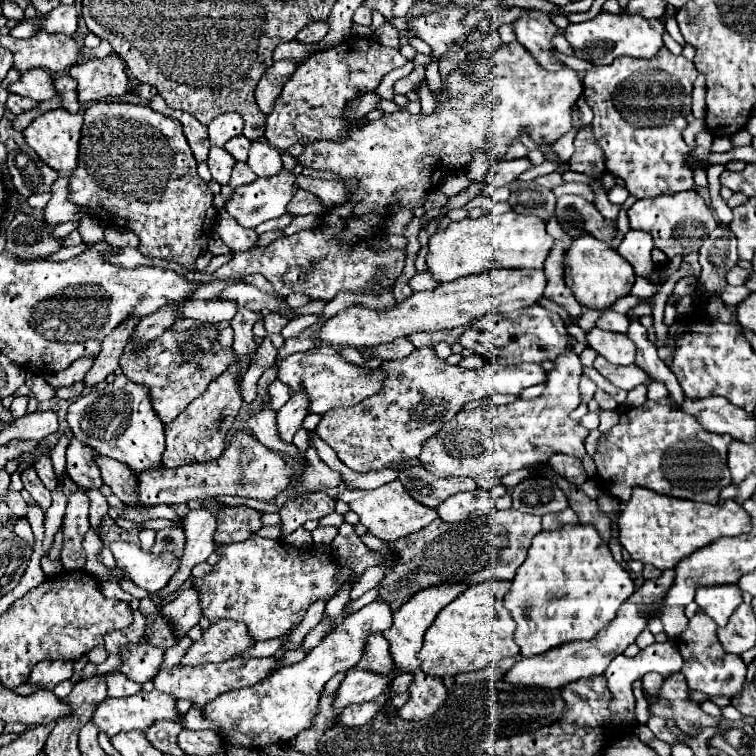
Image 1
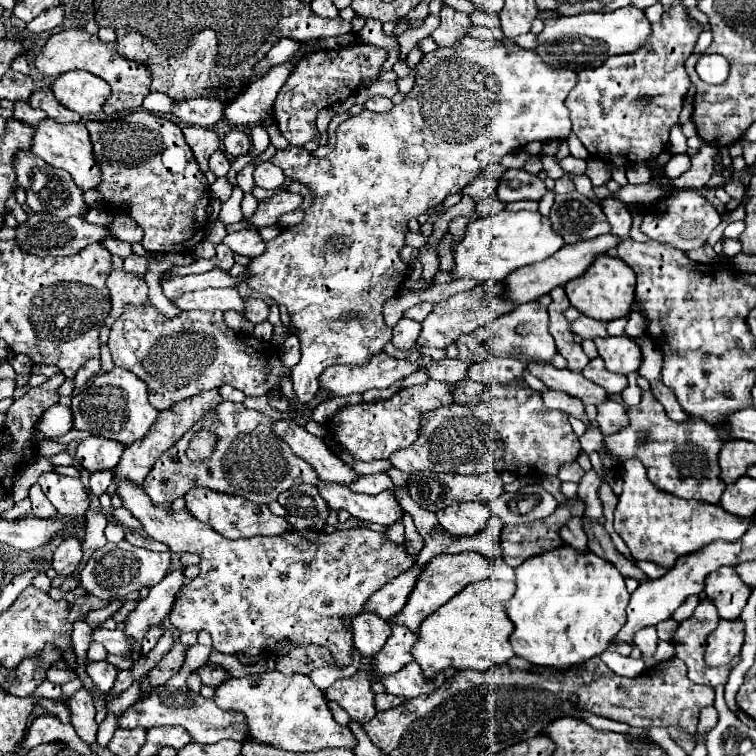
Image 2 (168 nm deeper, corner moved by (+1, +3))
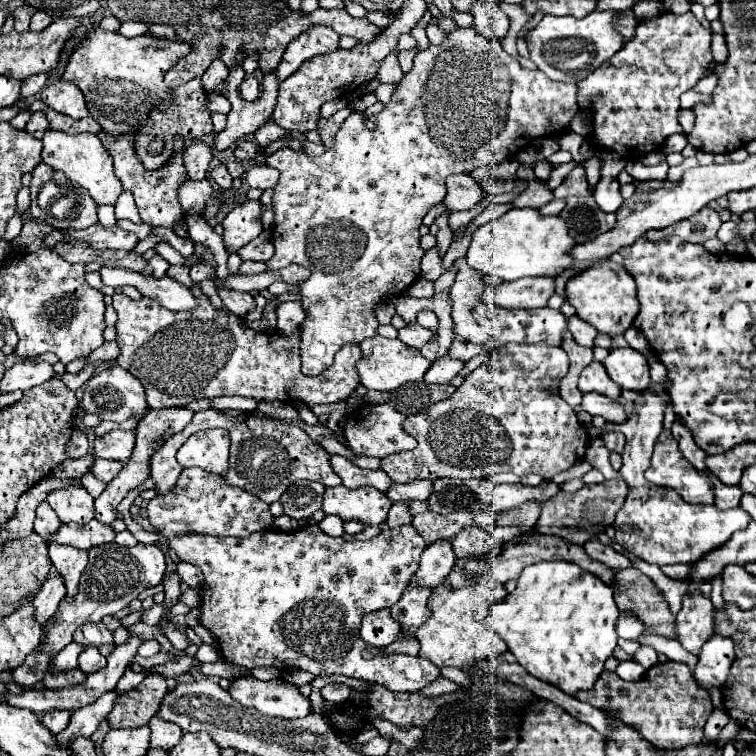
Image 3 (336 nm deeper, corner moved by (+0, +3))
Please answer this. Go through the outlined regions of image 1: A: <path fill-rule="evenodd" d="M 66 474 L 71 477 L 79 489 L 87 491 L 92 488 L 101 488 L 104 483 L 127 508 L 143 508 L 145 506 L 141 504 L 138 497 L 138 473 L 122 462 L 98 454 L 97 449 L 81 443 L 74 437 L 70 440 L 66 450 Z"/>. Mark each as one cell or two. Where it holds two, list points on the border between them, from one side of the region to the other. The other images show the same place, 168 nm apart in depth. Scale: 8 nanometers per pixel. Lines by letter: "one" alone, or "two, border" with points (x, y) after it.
A: two, border (97, 453), (95, 461), (103, 482)

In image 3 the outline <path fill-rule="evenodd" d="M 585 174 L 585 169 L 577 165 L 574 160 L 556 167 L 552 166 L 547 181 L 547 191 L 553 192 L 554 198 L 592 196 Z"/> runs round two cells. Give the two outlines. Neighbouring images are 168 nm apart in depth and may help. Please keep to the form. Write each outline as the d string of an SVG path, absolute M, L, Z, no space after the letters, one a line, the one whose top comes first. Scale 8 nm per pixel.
M571 160L569 163L561 163L560 165L552 166L551 172L549 175L549 180L547 181L547 191L553 192L553 190L556 187L559 187L561 183L563 183L563 180L567 175L569 175L570 171L574 169L574 167L577 166L577 163L575 161Z
M577 165L565 177L563 183L553 190L554 198L566 198L570 196L587 197L592 196L589 191L587 179L585 179L585 169Z

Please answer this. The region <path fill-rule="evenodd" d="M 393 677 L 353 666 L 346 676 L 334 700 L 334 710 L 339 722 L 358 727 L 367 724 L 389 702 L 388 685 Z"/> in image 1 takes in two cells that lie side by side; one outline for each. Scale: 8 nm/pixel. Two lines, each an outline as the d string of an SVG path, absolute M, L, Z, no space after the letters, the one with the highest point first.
M353 666L346 671L345 679L336 691L333 704L336 715L340 716L342 709L350 704L370 702L380 694L387 694L392 679L393 677Z
M380 694L380 696L377 696L375 700L370 700L370 702L350 704L345 709L342 709L339 722L350 727L363 726L367 722L370 722L379 711L382 711L382 708L388 702L388 695Z

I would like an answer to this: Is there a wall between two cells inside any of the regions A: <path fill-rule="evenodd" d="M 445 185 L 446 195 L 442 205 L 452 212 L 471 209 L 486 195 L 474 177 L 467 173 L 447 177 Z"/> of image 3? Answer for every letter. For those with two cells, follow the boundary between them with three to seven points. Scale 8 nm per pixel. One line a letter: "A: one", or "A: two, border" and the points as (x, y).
A: one

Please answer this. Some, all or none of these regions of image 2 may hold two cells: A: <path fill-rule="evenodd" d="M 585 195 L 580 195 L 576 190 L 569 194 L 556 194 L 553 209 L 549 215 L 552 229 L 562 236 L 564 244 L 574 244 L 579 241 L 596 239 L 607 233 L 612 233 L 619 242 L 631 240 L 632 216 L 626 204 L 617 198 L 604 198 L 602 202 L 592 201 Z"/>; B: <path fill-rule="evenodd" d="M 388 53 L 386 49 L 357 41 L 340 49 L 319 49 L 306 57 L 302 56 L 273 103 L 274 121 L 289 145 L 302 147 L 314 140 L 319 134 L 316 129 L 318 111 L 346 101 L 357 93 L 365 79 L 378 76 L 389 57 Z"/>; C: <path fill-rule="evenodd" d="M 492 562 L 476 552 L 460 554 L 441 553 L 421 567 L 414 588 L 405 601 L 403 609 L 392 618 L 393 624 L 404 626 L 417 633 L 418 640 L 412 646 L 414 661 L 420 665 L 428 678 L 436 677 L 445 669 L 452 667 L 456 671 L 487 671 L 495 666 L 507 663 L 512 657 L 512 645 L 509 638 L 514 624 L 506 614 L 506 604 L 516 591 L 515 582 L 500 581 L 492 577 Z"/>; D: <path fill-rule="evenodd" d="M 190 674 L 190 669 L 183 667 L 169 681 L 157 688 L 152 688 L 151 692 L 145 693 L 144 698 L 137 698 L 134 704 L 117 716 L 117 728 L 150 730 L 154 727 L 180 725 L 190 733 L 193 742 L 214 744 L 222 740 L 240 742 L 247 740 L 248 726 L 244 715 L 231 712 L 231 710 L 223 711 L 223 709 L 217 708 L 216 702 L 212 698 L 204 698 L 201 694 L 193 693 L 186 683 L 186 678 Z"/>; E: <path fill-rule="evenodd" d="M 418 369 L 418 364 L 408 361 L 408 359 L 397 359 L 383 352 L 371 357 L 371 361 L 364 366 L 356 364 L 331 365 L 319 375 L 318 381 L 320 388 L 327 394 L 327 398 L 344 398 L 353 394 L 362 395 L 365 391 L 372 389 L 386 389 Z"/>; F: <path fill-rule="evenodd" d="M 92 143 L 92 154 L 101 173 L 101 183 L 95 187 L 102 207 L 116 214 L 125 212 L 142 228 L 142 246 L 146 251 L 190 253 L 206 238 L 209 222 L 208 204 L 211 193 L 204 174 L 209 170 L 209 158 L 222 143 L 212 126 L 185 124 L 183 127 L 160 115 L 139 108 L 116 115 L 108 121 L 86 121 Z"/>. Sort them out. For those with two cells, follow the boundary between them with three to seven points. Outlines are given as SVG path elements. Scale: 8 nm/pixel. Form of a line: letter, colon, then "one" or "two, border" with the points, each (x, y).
A: two, border (600, 203), (605, 217), (611, 231)
B: one
C: two, border (492, 577), (467, 584), (434, 610), (419, 625), (417, 633)
D: one
E: one
F: two, border (182, 127), (183, 139), (191, 149), (196, 164), (203, 174)

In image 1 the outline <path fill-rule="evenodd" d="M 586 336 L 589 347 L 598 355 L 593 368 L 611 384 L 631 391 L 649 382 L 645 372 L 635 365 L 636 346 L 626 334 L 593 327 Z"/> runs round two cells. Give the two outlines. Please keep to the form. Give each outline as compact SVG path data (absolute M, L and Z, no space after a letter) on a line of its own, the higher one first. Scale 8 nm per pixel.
M593 327L587 336L589 347L617 367L630 366L636 360L636 346L626 334Z
M598 355L593 361L593 368L611 384L626 391L631 391L636 386L649 382L645 372L639 366L636 366L635 363L630 366L617 367L616 364L611 364L603 356Z

